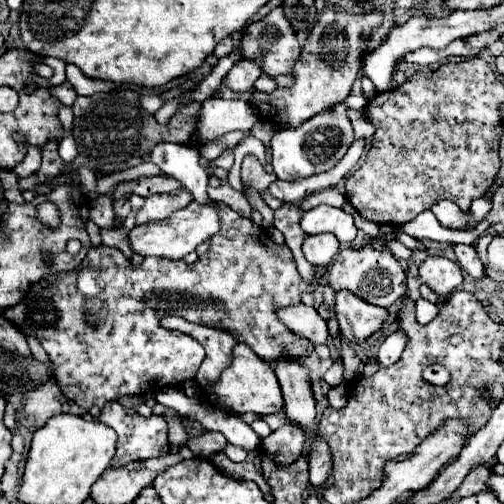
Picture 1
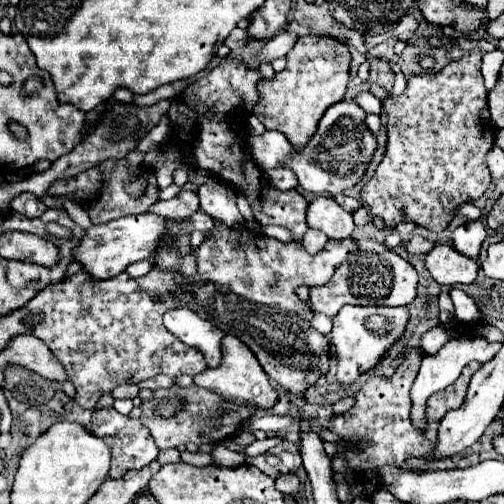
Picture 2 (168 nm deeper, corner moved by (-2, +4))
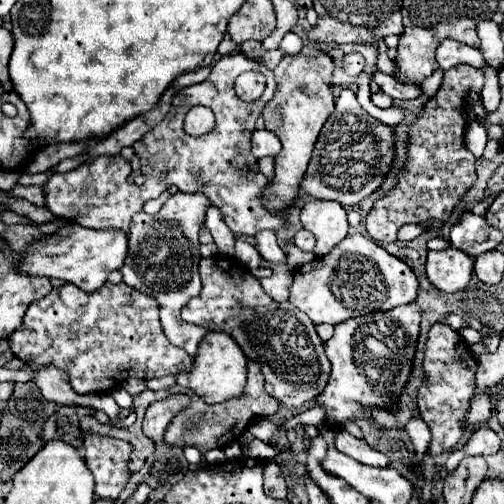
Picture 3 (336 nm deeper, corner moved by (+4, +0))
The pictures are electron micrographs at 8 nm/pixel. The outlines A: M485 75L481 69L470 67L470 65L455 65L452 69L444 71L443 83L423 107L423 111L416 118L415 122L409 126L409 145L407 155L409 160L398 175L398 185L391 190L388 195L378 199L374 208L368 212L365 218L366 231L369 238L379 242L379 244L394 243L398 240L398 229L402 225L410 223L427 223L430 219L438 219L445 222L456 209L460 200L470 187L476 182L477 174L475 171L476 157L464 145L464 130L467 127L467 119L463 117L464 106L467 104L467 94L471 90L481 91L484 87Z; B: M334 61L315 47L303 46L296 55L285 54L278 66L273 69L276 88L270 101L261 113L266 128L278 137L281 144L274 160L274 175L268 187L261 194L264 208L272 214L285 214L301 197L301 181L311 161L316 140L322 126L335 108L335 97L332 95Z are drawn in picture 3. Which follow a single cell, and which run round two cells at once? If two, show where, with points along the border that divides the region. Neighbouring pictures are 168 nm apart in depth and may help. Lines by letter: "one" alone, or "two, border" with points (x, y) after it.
A: one
B: one

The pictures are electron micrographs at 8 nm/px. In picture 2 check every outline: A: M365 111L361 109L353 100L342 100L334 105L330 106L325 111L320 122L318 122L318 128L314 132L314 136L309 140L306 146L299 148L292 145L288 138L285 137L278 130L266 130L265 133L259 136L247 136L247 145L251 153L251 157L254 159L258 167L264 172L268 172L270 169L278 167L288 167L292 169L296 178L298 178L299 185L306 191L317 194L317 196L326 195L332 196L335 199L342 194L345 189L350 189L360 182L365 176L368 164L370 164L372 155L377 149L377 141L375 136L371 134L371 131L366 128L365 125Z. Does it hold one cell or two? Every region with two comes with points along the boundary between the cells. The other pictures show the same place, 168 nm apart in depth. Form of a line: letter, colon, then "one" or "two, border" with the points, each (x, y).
A: one

